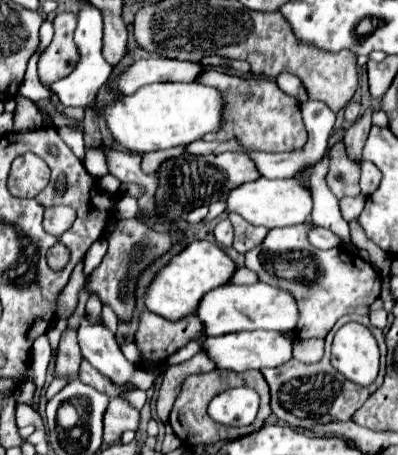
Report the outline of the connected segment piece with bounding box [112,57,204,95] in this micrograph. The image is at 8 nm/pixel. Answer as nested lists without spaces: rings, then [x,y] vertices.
[[[150,57],[136,61],[130,69],[126,69],[118,79],[114,79],[112,89],[114,93],[132,95],[136,89],[160,83],[160,81],[196,81],[204,73],[202,63],[192,61],[176,61],[176,59],[162,59]]]

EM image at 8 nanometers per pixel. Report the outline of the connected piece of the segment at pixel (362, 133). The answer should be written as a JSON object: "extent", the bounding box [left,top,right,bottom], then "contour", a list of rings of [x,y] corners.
{"extent":[344,109,372,161],"contour":[[[366,109],[364,115],[350,129],[346,129],[344,143],[346,143],[348,155],[354,161],[362,159],[362,147],[364,147],[364,143],[368,139],[368,131],[370,131],[370,117],[372,117],[372,109]]]}

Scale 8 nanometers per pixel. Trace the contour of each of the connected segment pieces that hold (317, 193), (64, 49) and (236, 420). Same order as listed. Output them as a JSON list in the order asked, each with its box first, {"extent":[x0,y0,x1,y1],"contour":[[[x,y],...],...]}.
[{"extent":[308,149,350,243],"contour":[[[326,149],[324,157],[310,169],[310,175],[308,175],[310,191],[314,197],[314,209],[312,209],[310,219],[314,225],[334,231],[342,241],[348,243],[348,239],[350,239],[348,223],[340,215],[338,199],[332,195],[332,191],[326,185],[328,167],[330,167],[330,149]]]},{"extent":[38,13,80,87],"contour":[[[60,13],[54,17],[54,39],[38,59],[38,77],[48,87],[50,83],[68,77],[80,61],[80,51],[72,39],[76,29],[74,13]]]},{"extent":[208,387,260,427],"contour":[[[248,387],[226,389],[222,395],[216,395],[208,405],[208,415],[228,427],[250,425],[256,419],[260,407],[258,393]]]}]

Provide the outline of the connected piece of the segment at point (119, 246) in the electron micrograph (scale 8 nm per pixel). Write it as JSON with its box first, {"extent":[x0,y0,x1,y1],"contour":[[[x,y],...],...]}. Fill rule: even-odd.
{"extent":[86,219,172,323],"contour":[[[122,219],[108,235],[108,253],[104,255],[102,263],[88,275],[86,291],[90,295],[96,295],[102,305],[112,307],[120,323],[130,323],[136,309],[136,285],[140,275],[170,249],[172,243],[166,233],[158,233],[138,219]]]}

